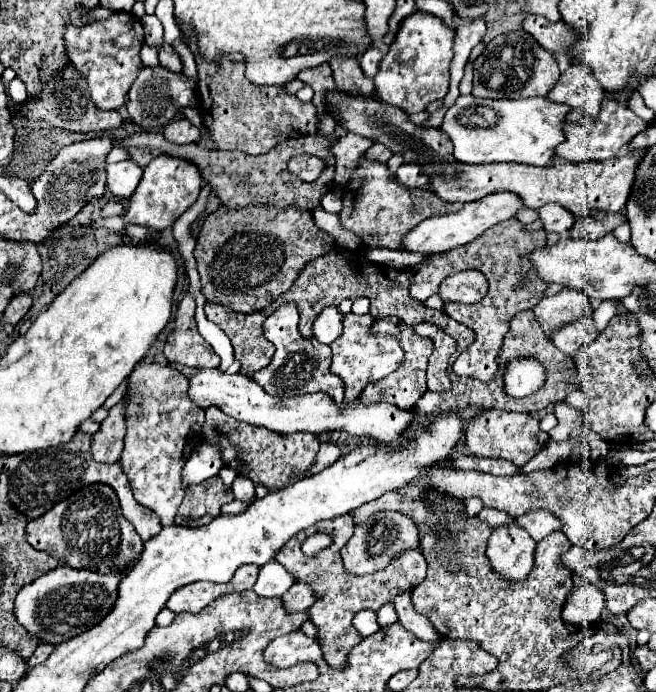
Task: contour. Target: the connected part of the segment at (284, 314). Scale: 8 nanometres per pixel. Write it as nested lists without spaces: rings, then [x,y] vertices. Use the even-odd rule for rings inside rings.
[[[293,303],[281,305],[267,321],[265,321],[265,337],[275,343],[275,355],[271,363],[265,369],[259,369],[253,373],[253,381],[259,381],[259,385],[269,393],[269,395],[285,395],[285,397],[295,397],[295,395],[305,395],[305,393],[317,393],[323,391],[327,393],[337,405],[343,403],[343,385],[337,375],[329,371],[331,367],[331,349],[329,345],[319,343],[317,339],[303,339],[299,329],[299,311]]]

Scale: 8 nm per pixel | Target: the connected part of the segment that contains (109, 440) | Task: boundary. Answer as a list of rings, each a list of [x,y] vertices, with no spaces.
[[[121,401],[109,411],[109,417],[101,423],[101,429],[93,435],[91,445],[93,459],[103,463],[119,461],[121,449],[125,445],[123,439],[125,439],[125,403]]]

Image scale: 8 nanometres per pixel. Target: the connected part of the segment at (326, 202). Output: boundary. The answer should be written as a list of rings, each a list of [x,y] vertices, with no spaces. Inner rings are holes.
[[[336,187],[329,191],[321,200],[322,208],[329,212],[338,214],[342,209],[342,192],[345,191],[345,188]]]

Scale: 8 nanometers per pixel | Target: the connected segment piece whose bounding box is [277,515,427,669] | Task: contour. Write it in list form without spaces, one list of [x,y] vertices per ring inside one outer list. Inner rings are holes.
[[[341,515],[341,517],[335,517],[335,519],[329,519],[329,521],[319,521],[317,525],[305,529],[305,531],[299,531],[293,539],[289,539],[285,543],[285,547],[279,551],[277,555],[277,561],[287,569],[291,571],[297,581],[305,581],[313,587],[315,591],[315,605],[309,609],[309,615],[311,615],[311,623],[319,629],[321,633],[321,649],[323,649],[323,655],[327,659],[329,665],[333,665],[335,669],[343,669],[345,667],[345,657],[347,653],[357,645],[361,643],[361,635],[357,633],[357,629],[351,625],[353,621],[353,615],[359,613],[361,609],[371,609],[371,611],[379,611],[385,603],[393,603],[393,599],[403,593],[403,591],[411,591],[415,589],[423,579],[425,579],[425,573],[427,573],[427,561],[425,557],[421,555],[419,549],[407,549],[403,553],[399,553],[399,557],[393,557],[393,561],[377,571],[377,573],[371,573],[371,575],[363,575],[363,577],[357,577],[357,575],[351,575],[347,573],[347,569],[343,567],[343,561],[341,561],[341,547],[349,541],[349,537],[353,535],[353,517],[351,515]],[[317,531],[323,531],[323,533],[329,533],[333,535],[333,545],[325,551],[321,551],[317,557],[309,559],[303,551],[301,551],[301,543],[317,533]]]

